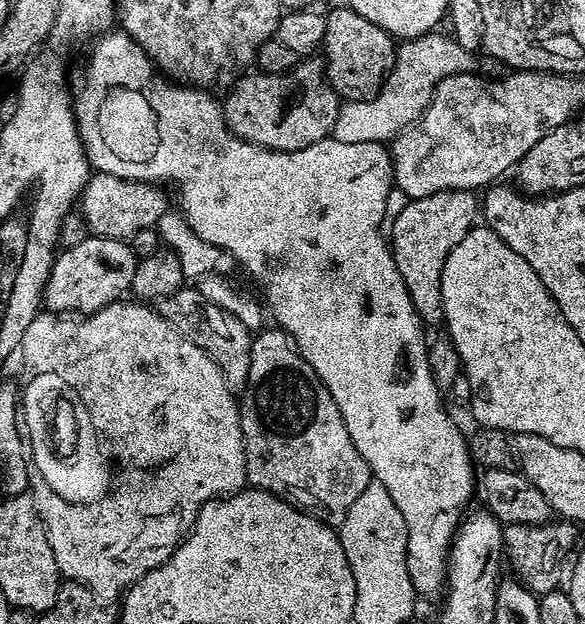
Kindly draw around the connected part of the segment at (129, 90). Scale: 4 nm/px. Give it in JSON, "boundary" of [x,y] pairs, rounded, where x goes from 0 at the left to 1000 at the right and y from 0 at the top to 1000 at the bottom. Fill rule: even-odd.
{"boundary":[[[191,46],[174,59],[161,64],[162,77],[135,120],[135,128],[125,133],[125,170],[128,173],[128,199],[135,204],[135,224],[149,245],[149,256],[164,276],[226,287],[236,293],[263,293],[287,296],[306,293],[306,325],[320,357],[333,370],[338,381],[379,399],[402,415],[443,452],[450,473],[456,478],[455,497],[470,510],[468,522],[485,530],[497,542],[511,571],[542,598],[542,604],[562,623],[569,643],[576,643],[576,655],[586,670],[590,688],[597,688],[597,700],[603,700],[603,713],[610,713],[610,726],[631,745],[639,772],[658,777],[665,796],[672,796],[672,809],[692,829],[696,843],[696,910],[703,934],[709,941],[711,955],[737,960],[742,954],[756,955],[764,933],[764,899],[768,878],[785,840],[800,817],[798,804],[805,792],[815,787],[815,755],[805,739],[805,720],[795,697],[785,692],[785,684],[764,667],[757,654],[759,635],[742,614],[742,601],[735,591],[732,569],[733,543],[723,538],[726,519],[709,498],[706,482],[692,463],[692,450],[685,450],[685,438],[679,438],[679,425],[668,410],[663,378],[648,362],[663,349],[662,311],[672,306],[675,263],[672,248],[653,228],[591,231],[571,220],[561,220],[528,232],[513,242],[458,242],[444,239],[436,229],[421,229],[407,221],[388,202],[388,186],[381,183],[376,160],[368,160],[359,144],[315,136],[294,130],[274,117],[256,91],[209,46]]]}

